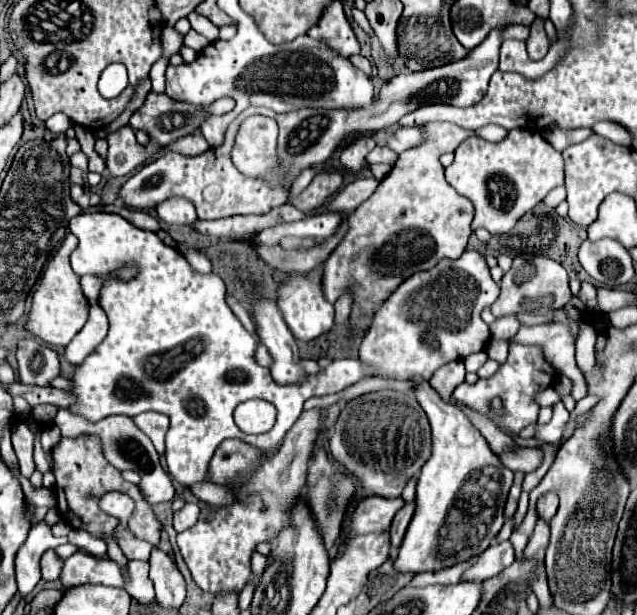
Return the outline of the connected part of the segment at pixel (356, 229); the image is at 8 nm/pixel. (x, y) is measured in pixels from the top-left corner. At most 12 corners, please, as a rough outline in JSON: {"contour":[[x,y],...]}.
{"contour":[[430,122],[348,216],[326,300],[352,292],[351,338],[406,278],[456,260],[474,206],[440,154],[494,124]]}

